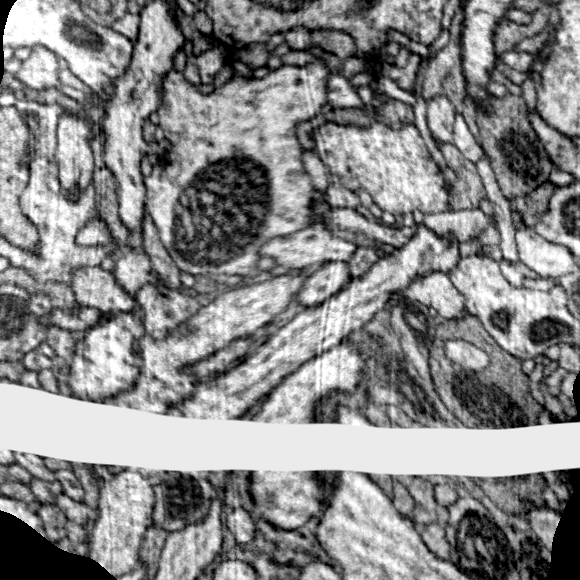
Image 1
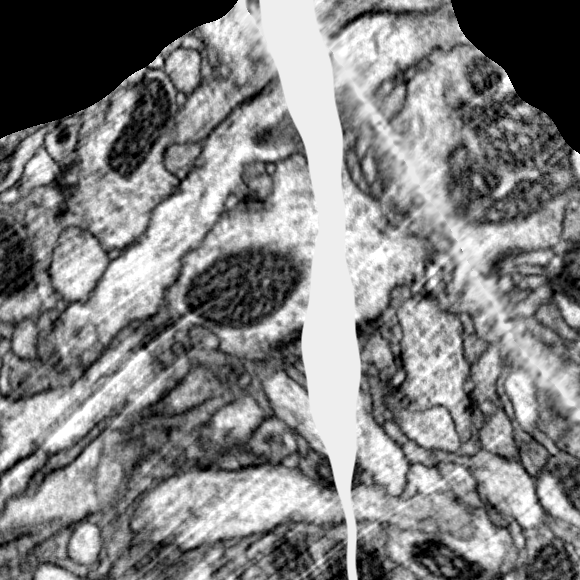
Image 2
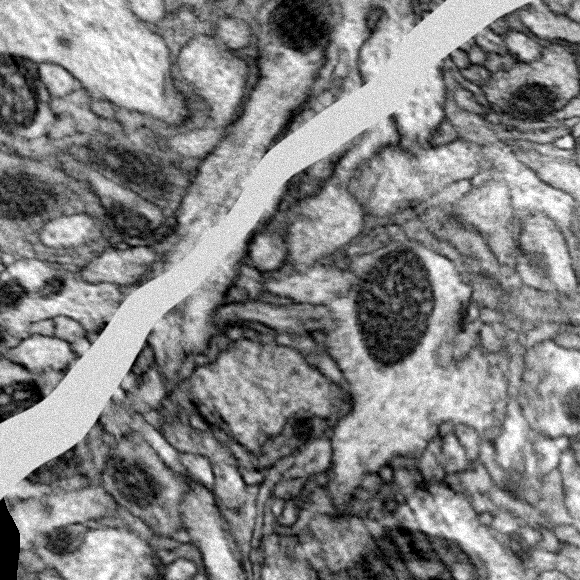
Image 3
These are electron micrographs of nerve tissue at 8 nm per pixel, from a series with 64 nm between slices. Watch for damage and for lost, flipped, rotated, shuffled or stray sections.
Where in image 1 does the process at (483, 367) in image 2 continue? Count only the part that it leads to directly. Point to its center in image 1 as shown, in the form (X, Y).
(440, 118)

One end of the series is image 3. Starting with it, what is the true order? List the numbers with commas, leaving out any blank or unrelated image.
3, 1, 2

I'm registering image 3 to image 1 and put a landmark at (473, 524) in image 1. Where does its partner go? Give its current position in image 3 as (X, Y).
(21, 114)

